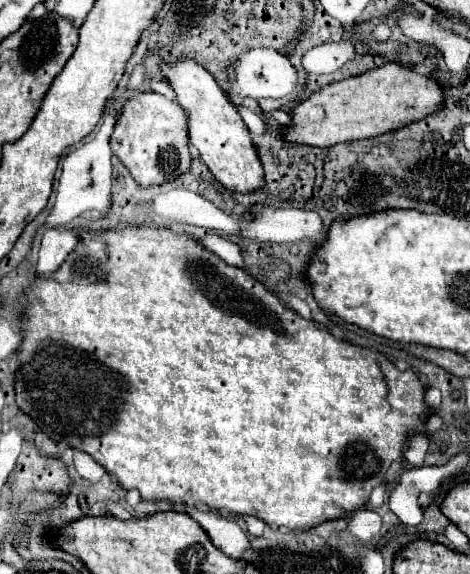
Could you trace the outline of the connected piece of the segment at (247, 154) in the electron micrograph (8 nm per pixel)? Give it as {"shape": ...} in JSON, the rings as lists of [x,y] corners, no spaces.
{"shape":[[[180,60],[178,64],[164,64],[162,72],[174,92],[178,94],[180,106],[188,112],[188,136],[190,144],[198,148],[200,158],[210,168],[214,178],[230,192],[256,192],[266,186],[264,168],[256,146],[252,144],[250,130],[240,118],[236,106],[228,102],[226,92],[218,86],[214,76],[192,60]]]}

